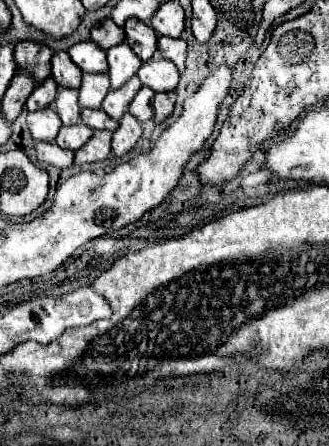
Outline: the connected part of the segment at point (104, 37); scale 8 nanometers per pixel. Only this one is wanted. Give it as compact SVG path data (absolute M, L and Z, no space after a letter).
M101 19L99 23L93 25L91 29L91 39L101 47L101 49L111 49L119 43L125 41L125 31L123 27L115 25L111 19Z

